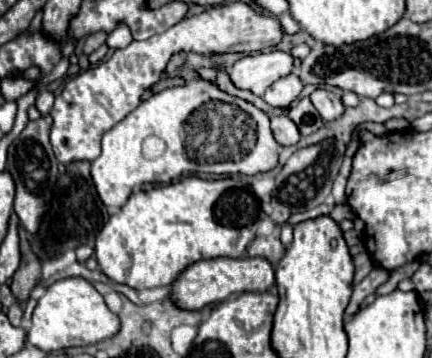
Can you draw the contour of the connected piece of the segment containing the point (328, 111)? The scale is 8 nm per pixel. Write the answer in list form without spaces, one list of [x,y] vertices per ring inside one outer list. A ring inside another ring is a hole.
[[[318,88],[318,90],[314,90],[314,92],[310,94],[310,100],[312,100],[314,108],[320,112],[320,116],[322,116],[324,120],[336,120],[336,118],[340,118],[342,112],[344,112],[342,100],[340,100],[340,96],[336,96],[334,92],[328,92],[328,90]]]

